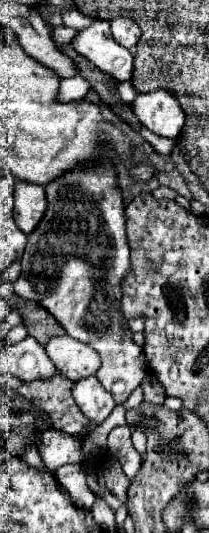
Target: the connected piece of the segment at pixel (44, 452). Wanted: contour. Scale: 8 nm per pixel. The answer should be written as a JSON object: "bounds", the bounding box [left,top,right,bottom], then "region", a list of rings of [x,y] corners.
{"bounds":[39,432,81,472],"region":[[[45,432],[45,440],[41,442],[39,454],[49,468],[49,472],[55,472],[63,464],[81,462],[81,442],[73,440],[71,436],[63,436],[59,432]]]}

